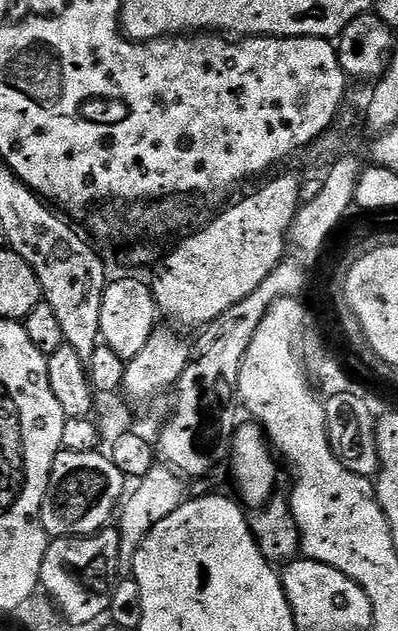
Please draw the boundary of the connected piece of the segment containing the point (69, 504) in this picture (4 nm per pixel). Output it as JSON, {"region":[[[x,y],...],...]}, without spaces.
{"region":[[[60,450],[53,462],[39,521],[51,538],[93,536],[112,523],[128,484],[128,477],[123,476],[121,470],[117,470],[110,455],[99,450],[87,453]]]}

